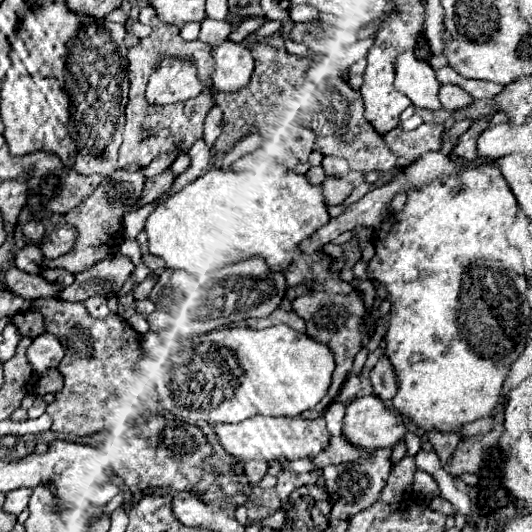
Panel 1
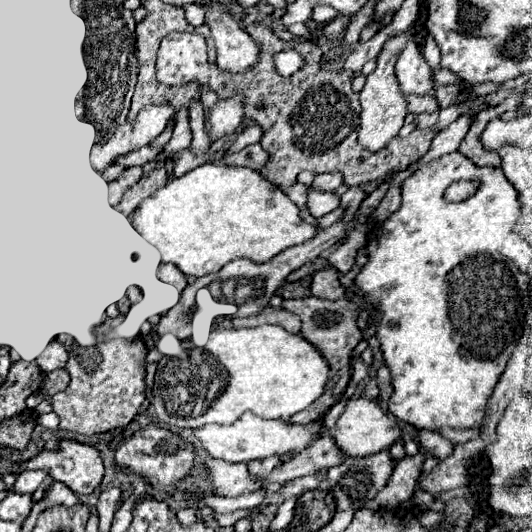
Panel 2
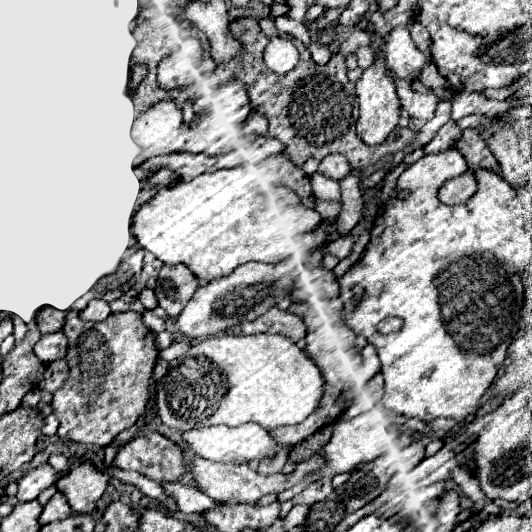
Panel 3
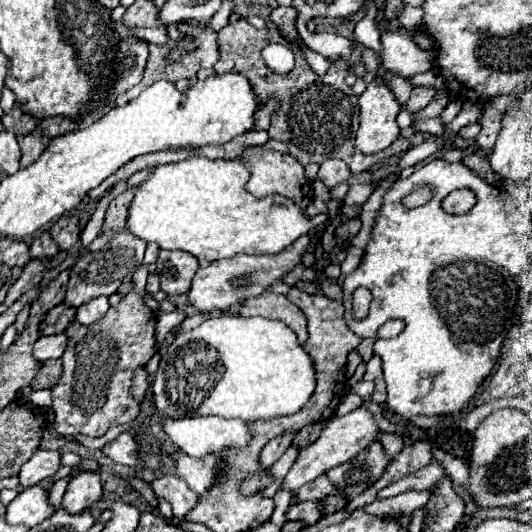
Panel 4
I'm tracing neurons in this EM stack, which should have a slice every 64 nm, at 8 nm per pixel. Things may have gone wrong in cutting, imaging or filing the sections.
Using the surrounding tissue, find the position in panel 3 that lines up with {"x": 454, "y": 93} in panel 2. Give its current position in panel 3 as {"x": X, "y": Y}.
{"x": 450, "y": 93}

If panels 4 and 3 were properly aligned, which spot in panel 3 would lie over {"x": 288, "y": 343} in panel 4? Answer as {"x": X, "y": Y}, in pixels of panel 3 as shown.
{"x": 285, "y": 353}

